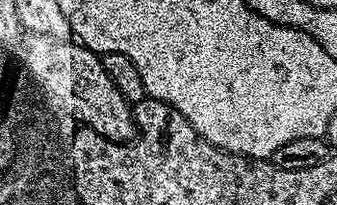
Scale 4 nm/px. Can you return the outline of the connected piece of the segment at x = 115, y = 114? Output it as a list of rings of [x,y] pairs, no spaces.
[[[39,36],[29,37],[24,50],[24,61],[36,86],[69,119],[75,120],[81,127],[106,136],[112,142],[128,144],[135,139],[138,131],[133,103],[126,101],[122,92],[118,92],[114,80],[110,80],[101,55],[72,40]]]

